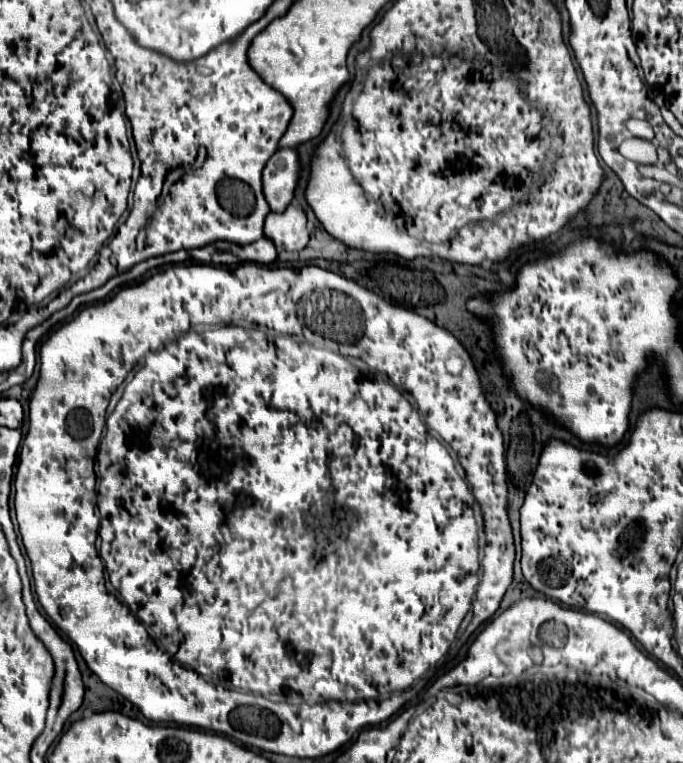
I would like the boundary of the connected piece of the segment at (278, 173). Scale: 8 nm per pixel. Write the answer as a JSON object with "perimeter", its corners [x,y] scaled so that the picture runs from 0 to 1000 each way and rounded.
{"perimeter":[[[408,195],[385,221],[385,253],[397,277],[411,279],[426,266],[441,235],[435,195]]]}

